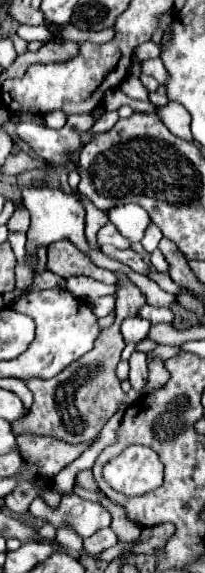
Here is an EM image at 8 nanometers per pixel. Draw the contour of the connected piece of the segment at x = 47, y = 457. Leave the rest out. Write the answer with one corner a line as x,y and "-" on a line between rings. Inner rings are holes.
19,435
17,445
25,457
25,465
33,467
39,477
55,477
59,469
75,461
91,443
81,443
79,447
63,443
59,439

